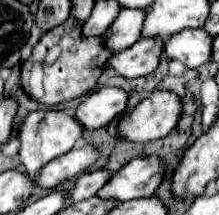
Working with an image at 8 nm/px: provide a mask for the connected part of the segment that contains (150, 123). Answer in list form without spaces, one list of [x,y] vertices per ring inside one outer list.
[[[155,90],[121,118],[119,134],[125,140],[147,144],[165,138],[181,120],[181,98],[169,90]]]

